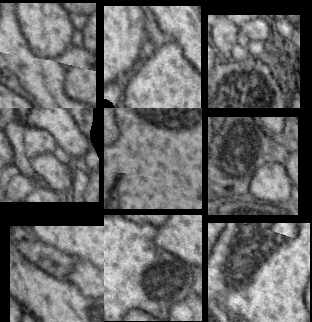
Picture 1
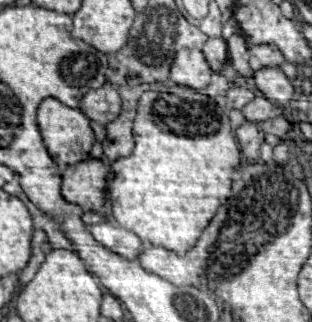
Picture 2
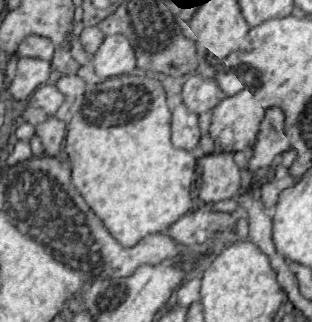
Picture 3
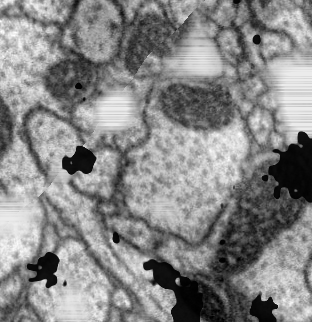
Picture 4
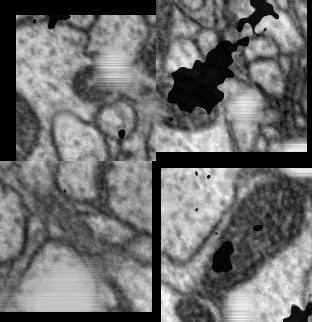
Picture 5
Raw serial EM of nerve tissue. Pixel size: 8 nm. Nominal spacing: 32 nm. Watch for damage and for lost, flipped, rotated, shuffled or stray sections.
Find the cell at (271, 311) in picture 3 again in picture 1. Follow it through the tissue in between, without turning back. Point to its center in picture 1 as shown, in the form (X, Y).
(170, 102)

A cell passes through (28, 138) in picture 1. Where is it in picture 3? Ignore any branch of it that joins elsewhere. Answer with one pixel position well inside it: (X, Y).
(38, 47)

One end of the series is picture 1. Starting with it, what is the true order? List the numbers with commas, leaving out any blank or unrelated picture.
1, 4, 2, 5, 3

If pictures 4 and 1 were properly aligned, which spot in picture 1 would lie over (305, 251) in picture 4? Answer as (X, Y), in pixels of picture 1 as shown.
(304, 273)

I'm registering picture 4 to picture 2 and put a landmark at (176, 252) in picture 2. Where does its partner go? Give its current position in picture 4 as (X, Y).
(187, 242)

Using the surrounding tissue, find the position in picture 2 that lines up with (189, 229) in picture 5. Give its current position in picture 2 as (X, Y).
(184, 222)

